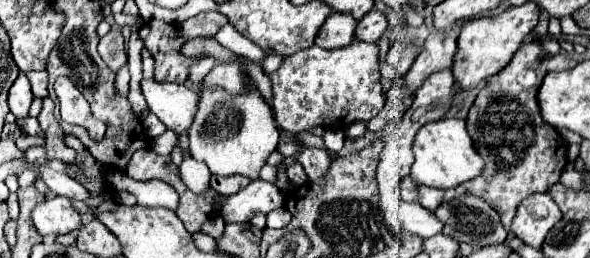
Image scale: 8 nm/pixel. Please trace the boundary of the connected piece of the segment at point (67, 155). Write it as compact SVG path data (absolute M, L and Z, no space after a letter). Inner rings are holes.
M44 98L44 106L42 112L38 116L40 128L44 132L44 150L48 158L58 158L64 162L72 162L76 158L76 152L64 144L64 132L58 124L58 120L54 118L54 112L48 110L48 98Z

